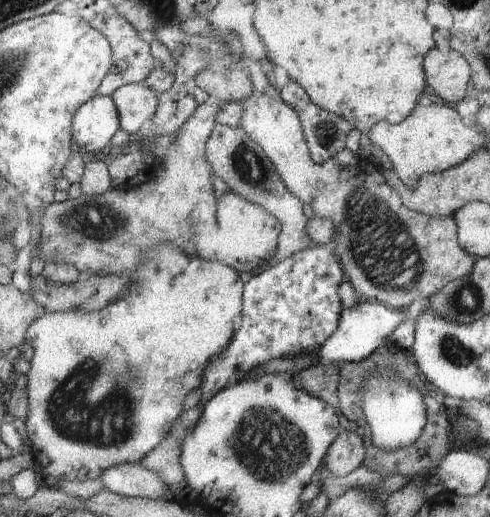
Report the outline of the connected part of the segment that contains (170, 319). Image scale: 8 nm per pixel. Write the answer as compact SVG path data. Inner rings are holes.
M162 244L154 250L154 254L148 254L148 258L146 258L146 262L142 262L142 270L138 270L138 274L140 274L138 278L136 278L136 274L129 276L131 281L136 282L136 286L126 294L126 298L118 298L118 302L112 302L104 310L88 312L76 309L70 312L47 312L42 320L37 320L30 326L28 342L35 348L35 357L31 361L31 369L27 373L30 416L28 416L26 424L28 424L28 434L33 442L32 450L36 460L44 466L44 470L39 474L42 485L50 487L58 480L74 482L77 480L78 474L82 474L82 468L88 468L91 479L98 479L106 474L106 470L113 469L114 466L142 463L145 456L152 453L169 436L171 429L185 411L186 398L194 390L201 388L202 382L205 382L206 368L216 358L225 354L235 339L235 333L245 309L245 283L236 268L221 261L190 256L176 244Z

